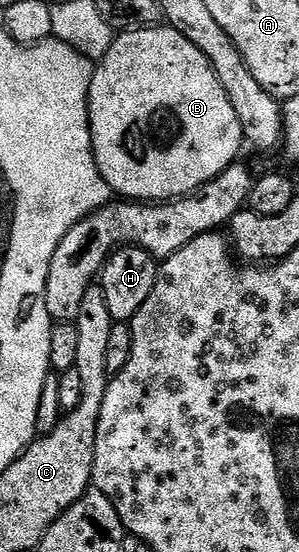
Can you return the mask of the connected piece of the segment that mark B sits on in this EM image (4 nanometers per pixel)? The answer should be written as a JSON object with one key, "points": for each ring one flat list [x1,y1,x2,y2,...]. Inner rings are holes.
{"points":[[156,26,153,28,136,28,130,32,116,35,109,46,103,59,98,61,97,67,91,74,91,89,87,95,87,109,89,110,89,122,91,123,91,141,95,151,95,161,101,170,101,178,109,182,112,193,124,200,136,202,166,202,168,200,182,200,190,196,201,186,205,186,213,178,217,178,222,172,240,159,239,151,245,148,241,122,237,118,237,110,229,103,229,98,217,82,217,74,213,74,213,66,209,66,209,58,185,38,176,28,170,26]]}

